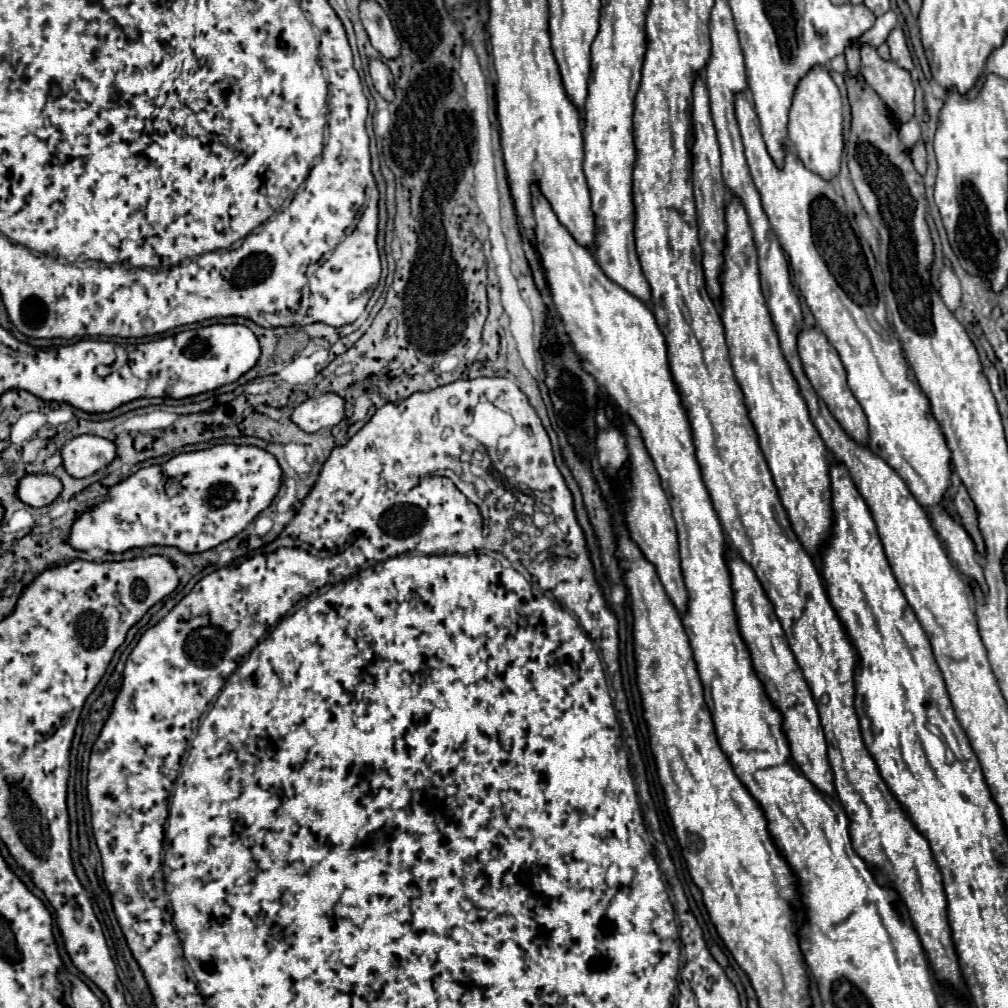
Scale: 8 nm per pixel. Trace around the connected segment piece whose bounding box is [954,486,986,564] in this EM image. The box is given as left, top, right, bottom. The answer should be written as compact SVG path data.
M960 486L958 492L954 494L954 506L958 510L958 516L962 520L962 524L966 526L968 534L972 536L974 544L976 544L976 550L978 550L978 562L984 564L986 562L986 544L984 544L984 538L980 534L980 528L978 528L978 512L976 512L976 506L972 502L972 498L968 496L966 488Z

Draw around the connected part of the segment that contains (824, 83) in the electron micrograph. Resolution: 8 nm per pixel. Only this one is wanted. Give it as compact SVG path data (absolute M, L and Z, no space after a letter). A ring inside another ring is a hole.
M826 66L810 68L810 72L804 78L800 78L800 82L796 84L788 114L788 140L790 140L790 148L806 164L806 168L818 172L820 176L826 176L826 180L838 174L840 156L844 148L842 100L838 86L834 84Z

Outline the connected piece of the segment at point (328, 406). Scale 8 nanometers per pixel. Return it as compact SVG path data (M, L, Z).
M318 394L296 406L290 418L304 432L332 428L344 418L344 400L336 394Z

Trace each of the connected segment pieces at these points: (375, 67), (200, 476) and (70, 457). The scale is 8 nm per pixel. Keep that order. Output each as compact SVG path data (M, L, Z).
M374 58L374 60L370 60L370 76L372 76L372 84L378 90L378 94L384 100L392 100L394 90L392 90L392 72L390 72L390 68L382 60Z
M218 444L208 450L184 452L170 458L166 464L146 466L108 488L102 502L86 508L72 524L68 544L74 550L102 548L112 554L122 554L132 548L174 546L184 554L206 552L236 534L240 534L264 508L270 506L282 482L282 470L276 458L256 446Z
M76 436L60 450L64 470L72 478L86 478L114 460L114 444L100 436Z

